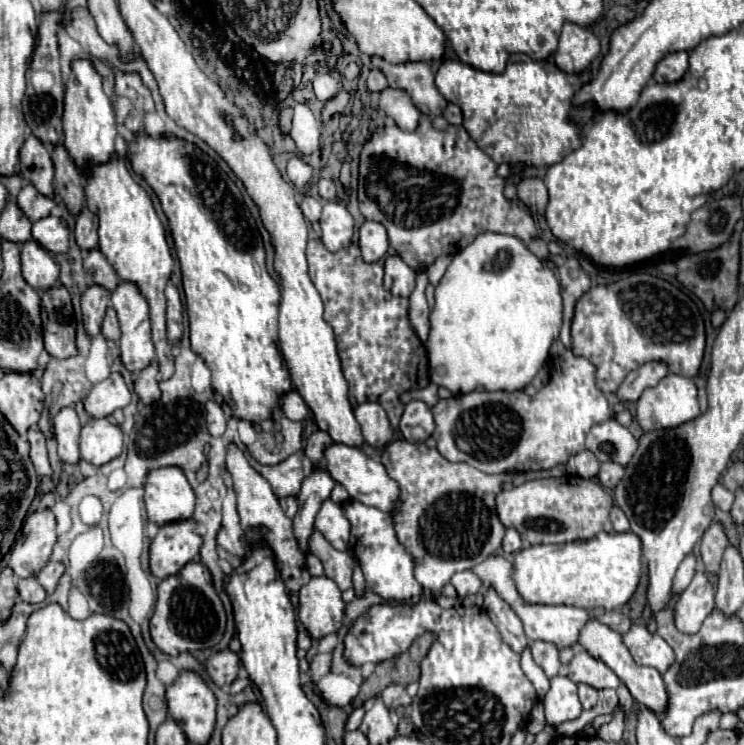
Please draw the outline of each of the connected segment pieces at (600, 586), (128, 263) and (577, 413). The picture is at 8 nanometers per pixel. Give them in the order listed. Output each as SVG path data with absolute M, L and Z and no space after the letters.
M597 533L589 541L563 545L533 545L517 551L513 581L525 603L537 605L575 605L583 609L617 609L625 605L637 589L641 575L641 541L633 533Z
M111 159L105 165L93 167L87 175L87 207L99 219L99 245L97 249L113 263L119 279L127 283L137 283L139 291L145 295L151 311L151 335L155 345L155 355L163 379L173 375L171 345L165 333L165 285L169 283L173 271L173 259L169 245L165 241L163 225L153 209L153 203L141 185L137 185L125 167L125 161Z
M563 349L551 361L551 379L549 383L537 391L533 397L527 397L523 391L513 393L489 393L489 391L473 391L465 395L455 395L449 399L441 399L433 409L435 431L433 439L437 441L439 453L449 461L463 461L471 467L487 473L513 473L513 471L541 471L551 469L555 465L563 465L571 455L577 455L585 449L585 437L593 423L601 423L613 415L613 409L607 403L607 397L595 383L595 367L585 357L573 355L571 349Z

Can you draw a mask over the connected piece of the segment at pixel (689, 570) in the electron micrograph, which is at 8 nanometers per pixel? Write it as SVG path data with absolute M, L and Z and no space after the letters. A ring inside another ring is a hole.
M689 555L689 557L681 563L681 567L677 569L675 583L673 583L673 593L681 593L681 591L691 583L691 579L693 579L693 575L695 575L695 569L697 569L695 557Z

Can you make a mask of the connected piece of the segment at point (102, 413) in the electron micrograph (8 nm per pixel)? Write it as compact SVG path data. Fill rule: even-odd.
M111 373L105 381L95 383L91 387L87 397L83 399L83 405L91 417L101 419L111 415L115 409L123 409L125 405L129 405L129 401L131 401L131 393L123 377L119 373Z

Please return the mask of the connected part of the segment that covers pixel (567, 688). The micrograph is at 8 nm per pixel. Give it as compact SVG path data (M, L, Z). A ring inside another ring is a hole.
M553 677L551 689L543 699L543 707L549 727L559 727L565 721L577 719L581 715L577 685L569 677Z

